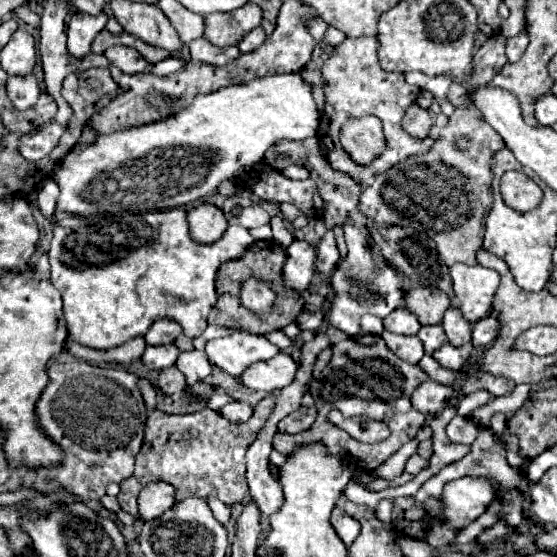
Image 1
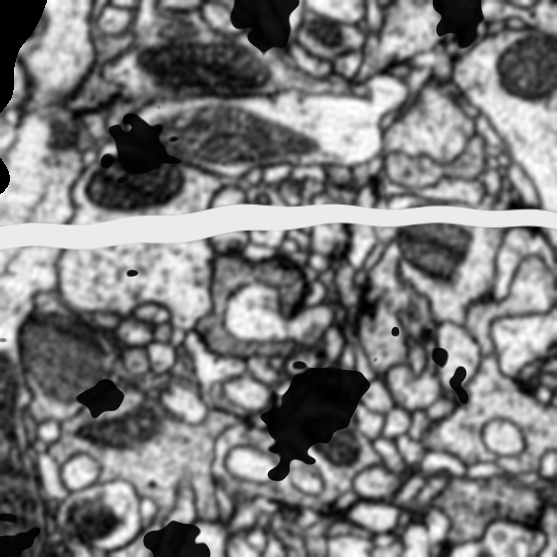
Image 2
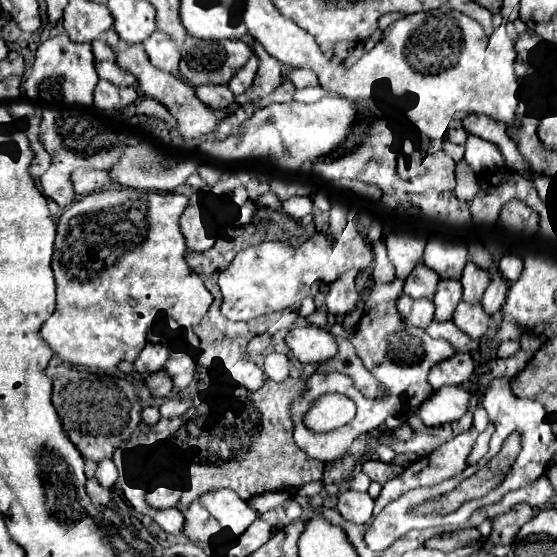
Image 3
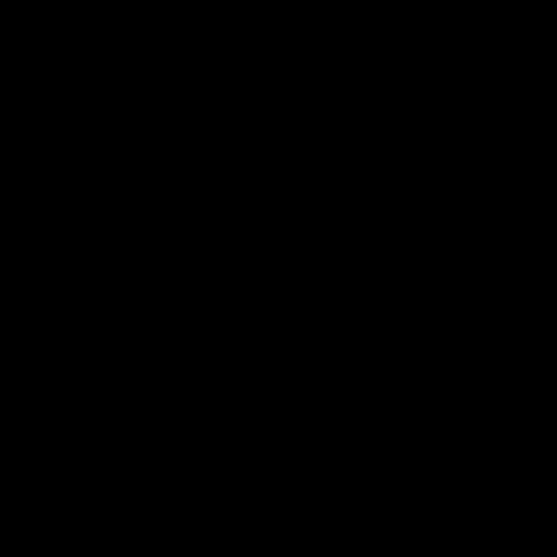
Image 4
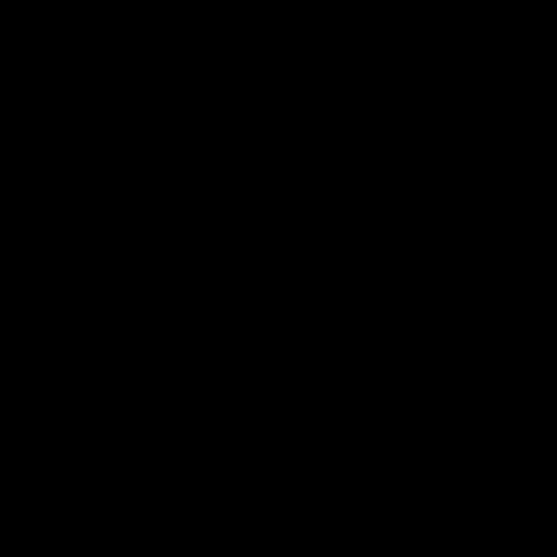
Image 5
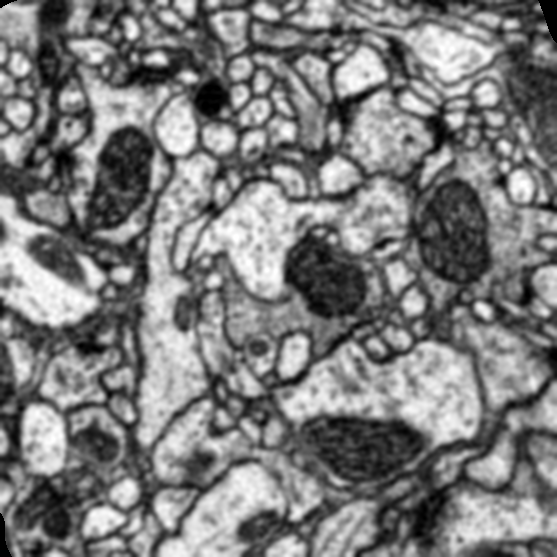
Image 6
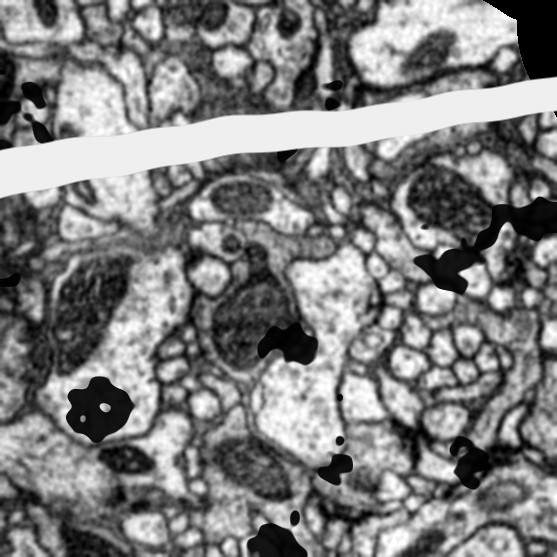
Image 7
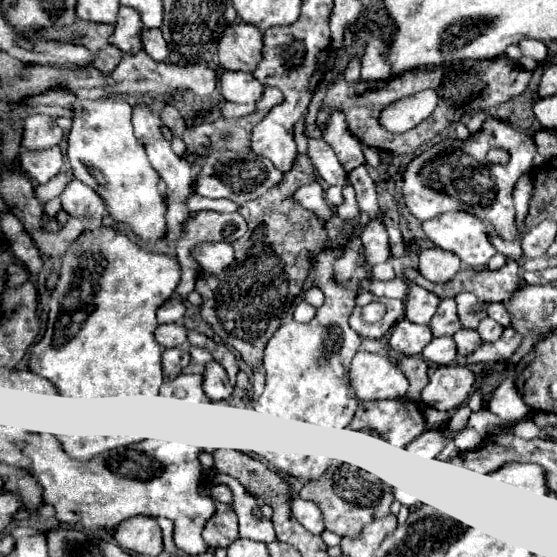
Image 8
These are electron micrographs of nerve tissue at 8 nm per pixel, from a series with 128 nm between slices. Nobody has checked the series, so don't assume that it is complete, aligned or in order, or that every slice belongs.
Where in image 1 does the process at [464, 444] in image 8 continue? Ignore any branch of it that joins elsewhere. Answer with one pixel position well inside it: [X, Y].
[461, 430]

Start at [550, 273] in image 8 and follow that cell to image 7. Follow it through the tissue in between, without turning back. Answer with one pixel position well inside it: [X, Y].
[531, 299]

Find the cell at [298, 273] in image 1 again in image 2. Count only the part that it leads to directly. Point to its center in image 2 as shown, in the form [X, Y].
[315, 293]

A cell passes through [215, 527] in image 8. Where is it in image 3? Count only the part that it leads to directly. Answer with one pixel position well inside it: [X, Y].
[221, 439]

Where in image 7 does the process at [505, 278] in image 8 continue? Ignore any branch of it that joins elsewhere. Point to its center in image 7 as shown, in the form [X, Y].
[519, 331]

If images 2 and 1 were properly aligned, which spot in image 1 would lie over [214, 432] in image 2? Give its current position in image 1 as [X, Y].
[268, 422]

